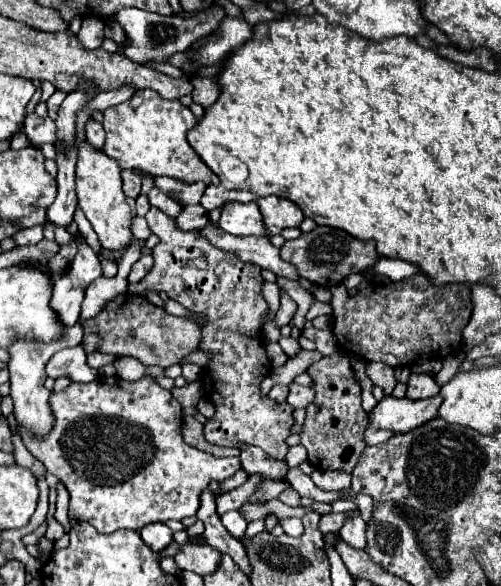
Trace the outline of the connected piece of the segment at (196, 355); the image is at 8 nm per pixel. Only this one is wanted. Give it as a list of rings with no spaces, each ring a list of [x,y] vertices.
[[[196,350],[196,352],[190,352],[180,364],[188,364],[188,362],[192,362],[192,364],[198,364],[200,368],[206,368],[206,364],[208,364],[208,360],[210,360],[210,356],[206,354],[206,352],[200,352],[200,350]]]

